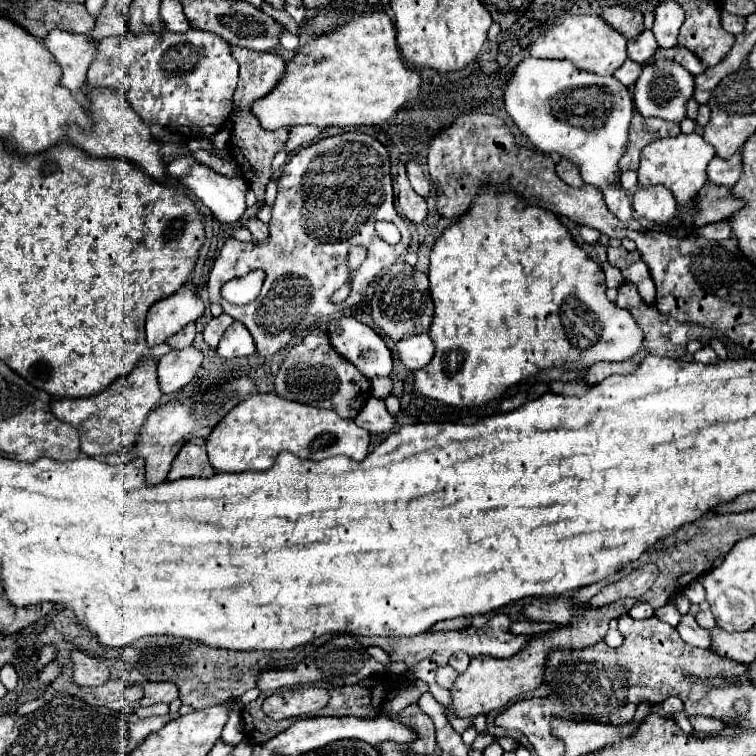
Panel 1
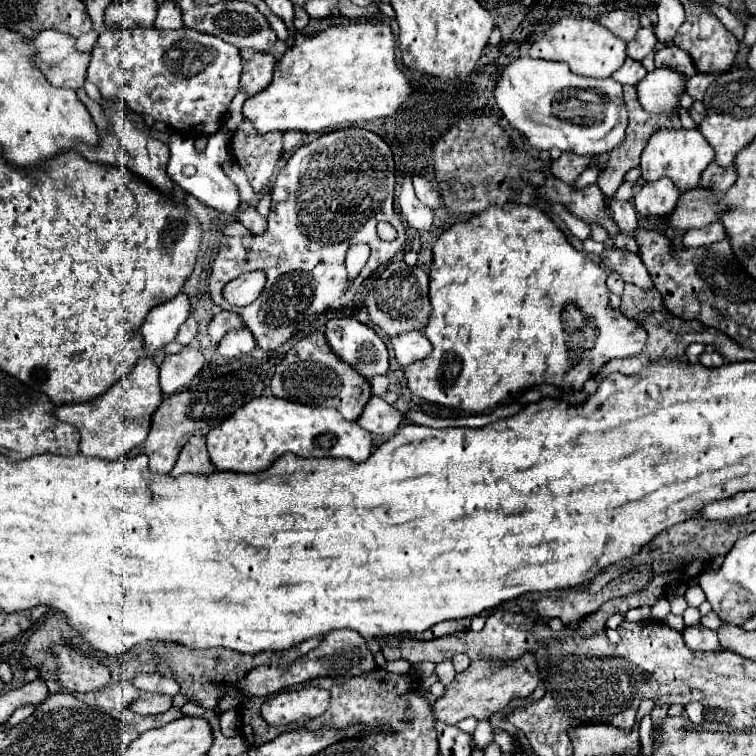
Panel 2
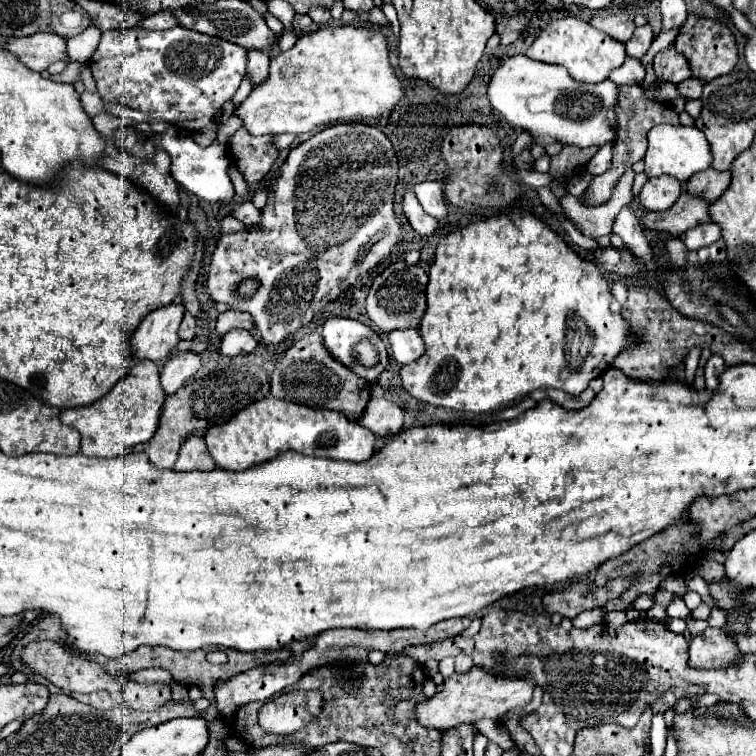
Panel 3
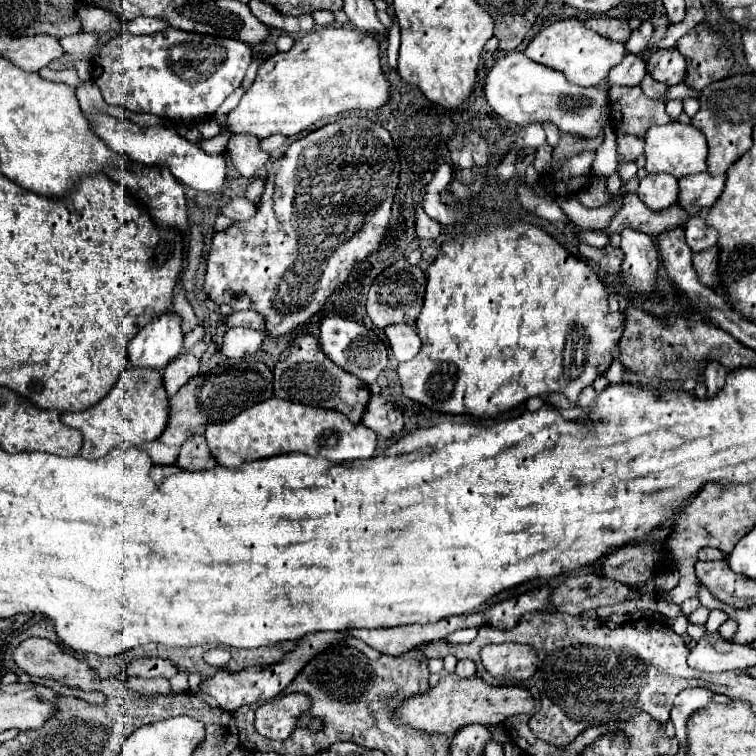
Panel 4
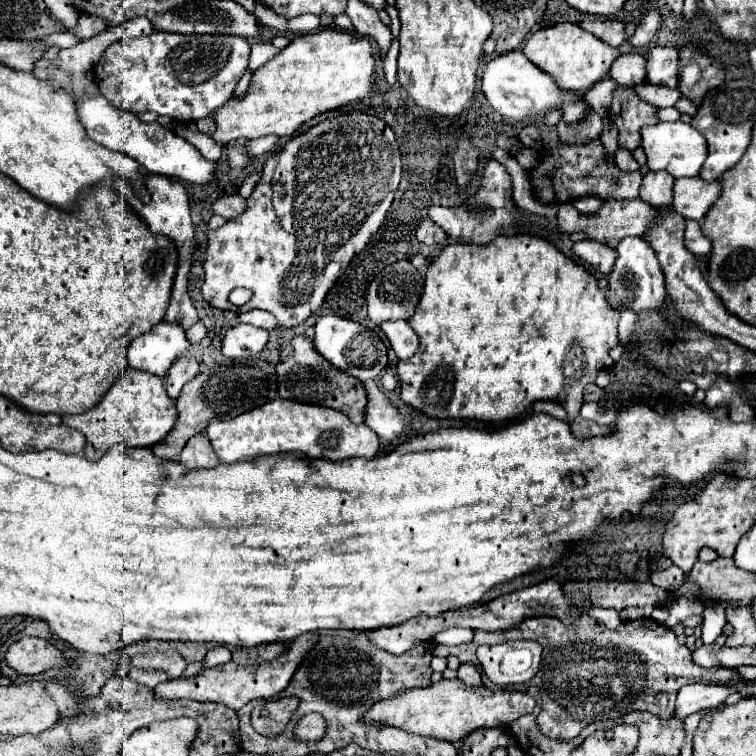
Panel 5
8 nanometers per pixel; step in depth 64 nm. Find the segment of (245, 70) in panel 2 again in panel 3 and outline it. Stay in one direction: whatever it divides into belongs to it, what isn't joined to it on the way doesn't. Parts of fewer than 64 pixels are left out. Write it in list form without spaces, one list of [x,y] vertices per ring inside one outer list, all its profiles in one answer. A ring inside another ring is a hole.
[[[248,50],[248,66],[246,74],[252,78],[252,82],[258,86],[268,78],[268,66],[270,66],[270,56],[260,52],[260,50]]]

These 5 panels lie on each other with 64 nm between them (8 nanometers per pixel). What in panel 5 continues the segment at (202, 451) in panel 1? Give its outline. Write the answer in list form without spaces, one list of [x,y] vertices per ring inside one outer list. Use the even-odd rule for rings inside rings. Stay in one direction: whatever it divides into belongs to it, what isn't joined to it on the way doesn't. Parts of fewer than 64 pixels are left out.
[[[204,434],[192,436],[192,440],[188,440],[178,462],[190,470],[218,466],[218,458],[216,458],[216,454],[214,454],[214,450],[212,450],[212,446]]]

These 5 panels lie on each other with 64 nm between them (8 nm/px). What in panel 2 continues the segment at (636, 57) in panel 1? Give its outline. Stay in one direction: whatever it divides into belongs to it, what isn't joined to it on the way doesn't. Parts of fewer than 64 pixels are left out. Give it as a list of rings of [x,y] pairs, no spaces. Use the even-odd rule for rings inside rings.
[[[640,28],[636,38],[628,42],[628,56],[634,60],[644,60],[648,54],[652,54],[656,50],[656,36],[652,32],[652,28]]]

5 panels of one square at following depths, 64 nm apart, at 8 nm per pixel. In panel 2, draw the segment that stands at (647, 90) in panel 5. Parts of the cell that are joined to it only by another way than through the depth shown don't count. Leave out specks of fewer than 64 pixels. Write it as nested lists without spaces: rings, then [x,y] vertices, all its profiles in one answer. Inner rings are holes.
[[[714,72],[714,74],[696,74],[692,76],[688,82],[686,82],[686,92],[694,98],[694,100],[702,100],[706,96],[706,90],[708,86],[716,80],[716,76],[720,76],[720,72]]]

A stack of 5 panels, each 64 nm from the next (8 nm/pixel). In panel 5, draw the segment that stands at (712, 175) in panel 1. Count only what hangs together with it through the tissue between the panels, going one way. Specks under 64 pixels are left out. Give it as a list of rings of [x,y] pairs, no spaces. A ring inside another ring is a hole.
[[[678,178],[674,182],[674,210],[686,220],[702,220],[708,208],[720,196],[720,182],[694,178]]]

